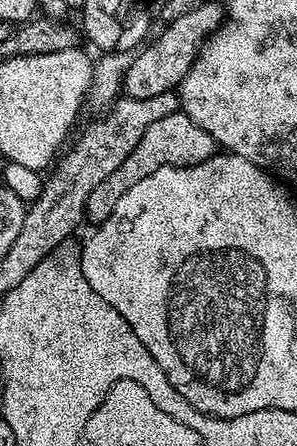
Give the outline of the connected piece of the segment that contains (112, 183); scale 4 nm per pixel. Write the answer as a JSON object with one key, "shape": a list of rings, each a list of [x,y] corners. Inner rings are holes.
{"shape":[[[178,111],[167,115],[151,123],[151,127],[143,131],[143,139],[139,139],[135,151],[131,151],[124,163],[111,171],[111,175],[107,175],[107,179],[103,179],[103,183],[99,183],[91,195],[87,195],[85,216],[90,222],[93,220],[93,223],[105,221],[107,215],[115,211],[115,203],[119,203],[123,191],[135,187],[139,179],[147,179],[151,171],[159,171],[159,167],[191,167],[217,156],[218,152],[217,141],[211,139],[211,135],[207,135],[207,131],[203,131],[203,127],[199,127],[199,123],[195,123],[187,114]]]}

